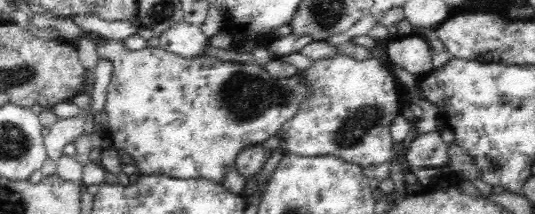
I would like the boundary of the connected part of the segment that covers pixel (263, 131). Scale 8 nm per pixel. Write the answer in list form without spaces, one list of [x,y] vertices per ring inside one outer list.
[[[98,40],[97,56],[99,59],[108,59],[112,61],[112,76],[105,95],[104,109],[109,116],[108,128],[101,132],[104,137],[108,137],[111,142],[111,148],[120,150],[120,152],[128,152],[134,160],[140,172],[146,174],[166,174],[172,178],[206,178],[212,182],[221,183],[228,190],[240,194],[245,185],[245,178],[238,172],[235,165],[235,158],[242,149],[246,149],[252,145],[262,145],[267,138],[276,136],[282,126],[290,120],[298,108],[300,108],[301,100],[307,95],[305,86],[301,86],[300,71],[290,78],[276,78],[260,65],[238,64],[237,62],[224,62],[211,56],[198,56],[194,58],[182,58],[176,56],[162,48],[146,47],[137,51],[126,49],[123,41],[120,40]]]

